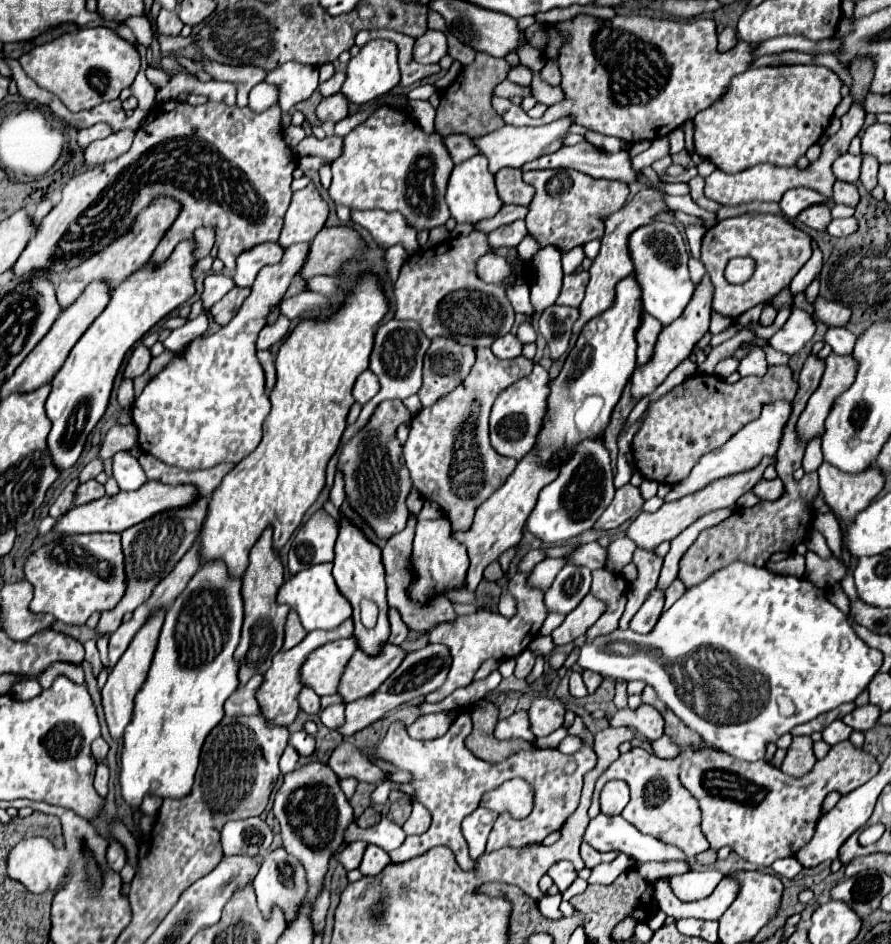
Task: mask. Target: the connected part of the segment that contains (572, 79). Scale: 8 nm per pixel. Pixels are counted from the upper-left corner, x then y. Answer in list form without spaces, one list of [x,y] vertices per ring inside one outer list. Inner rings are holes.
[[[579,14],[573,20],[561,22],[559,30],[567,34],[567,44],[559,52],[559,68],[563,74],[561,88],[567,98],[561,104],[549,106],[541,118],[527,118],[521,106],[515,106],[511,100],[493,96],[495,112],[511,126],[541,126],[563,118],[567,114],[575,114],[575,124],[597,130],[599,134],[617,136],[623,142],[639,142],[639,140],[655,140],[677,126],[681,126],[687,118],[693,118],[699,110],[707,108],[709,102],[715,102],[727,82],[747,70],[751,62],[753,44],[739,40],[731,50],[717,50],[717,32],[715,20],[697,20],[697,22],[675,22],[675,20],[657,20],[635,14],[617,14],[613,20],[601,20],[595,16]]]

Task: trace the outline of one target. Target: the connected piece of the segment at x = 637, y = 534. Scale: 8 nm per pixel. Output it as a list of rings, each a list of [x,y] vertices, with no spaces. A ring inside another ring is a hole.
[[[767,458],[767,462],[763,462],[763,466],[757,466],[755,470],[747,470],[743,474],[733,474],[731,478],[723,478],[723,480],[717,480],[709,486],[705,486],[703,490],[695,492],[695,494],[689,494],[689,496],[683,496],[679,500],[673,500],[673,502],[665,502],[657,512],[641,512],[633,522],[631,526],[627,528],[627,536],[637,544],[637,548],[645,548],[645,550],[655,550],[661,542],[665,540],[673,540],[677,534],[681,534],[685,528],[689,528],[695,520],[699,520],[701,516],[713,512],[713,510],[719,510],[719,508],[729,508],[733,506],[739,496],[743,496],[747,490],[751,490],[755,486],[755,482],[759,482],[759,478],[763,476],[763,470],[767,464],[771,464],[773,458]]]

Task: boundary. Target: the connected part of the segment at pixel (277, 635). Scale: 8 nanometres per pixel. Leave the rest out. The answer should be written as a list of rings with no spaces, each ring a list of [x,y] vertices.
[[[265,530],[259,542],[249,552],[249,568],[243,576],[241,596],[245,606],[245,618],[243,618],[241,640],[235,650],[235,660],[239,662],[239,686],[245,686],[253,674],[267,672],[273,656],[281,650],[283,624],[289,612],[289,606],[279,606],[275,602],[275,594],[281,584],[283,584],[283,564],[275,554],[275,550],[271,550],[271,530]]]

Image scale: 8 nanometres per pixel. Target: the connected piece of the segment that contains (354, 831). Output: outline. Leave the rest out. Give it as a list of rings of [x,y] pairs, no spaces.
[[[385,816],[379,824],[371,826],[371,828],[359,828],[357,824],[351,824],[347,828],[345,842],[353,842],[353,840],[363,840],[363,842],[369,842],[369,844],[377,844],[383,850],[391,852],[401,844],[401,826],[387,820]]]

